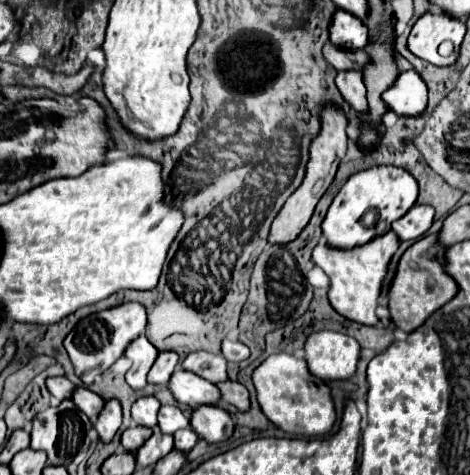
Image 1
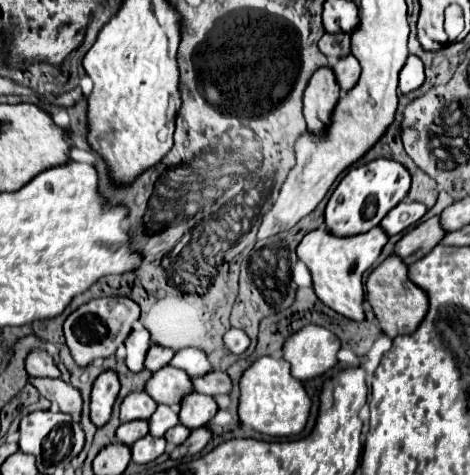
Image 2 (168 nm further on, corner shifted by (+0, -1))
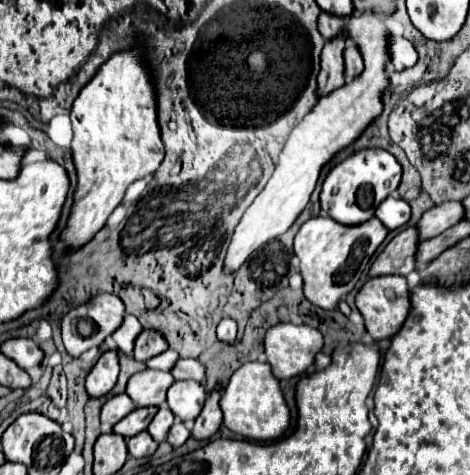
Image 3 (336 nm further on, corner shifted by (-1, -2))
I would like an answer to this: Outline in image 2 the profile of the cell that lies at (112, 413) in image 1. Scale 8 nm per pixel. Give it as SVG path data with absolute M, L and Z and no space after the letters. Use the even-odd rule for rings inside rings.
M113 371L101 373L91 391L91 421L97 427L103 427L109 423L111 413L113 413L113 403L117 401L119 395L119 379Z

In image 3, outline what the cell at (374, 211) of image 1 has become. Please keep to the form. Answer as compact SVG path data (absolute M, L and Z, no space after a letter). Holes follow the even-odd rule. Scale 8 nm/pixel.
M364 148L344 158L330 168L322 182L320 206L322 212L340 224L360 224L374 216L378 204L398 188L402 178L402 168L396 158L382 148Z

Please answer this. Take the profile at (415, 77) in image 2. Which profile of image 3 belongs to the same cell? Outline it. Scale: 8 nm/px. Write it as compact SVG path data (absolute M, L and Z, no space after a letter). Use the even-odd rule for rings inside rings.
M394 34L388 36L388 56L390 56L390 64L396 70L410 68L418 60L414 46L404 36L394 36Z

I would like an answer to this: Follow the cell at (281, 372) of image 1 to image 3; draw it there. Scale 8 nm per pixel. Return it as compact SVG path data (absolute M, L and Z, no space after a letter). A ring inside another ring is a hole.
M246 362L230 376L220 398L220 410L222 424L248 440L278 440L290 426L290 412L280 384L270 376L270 366L266 362Z

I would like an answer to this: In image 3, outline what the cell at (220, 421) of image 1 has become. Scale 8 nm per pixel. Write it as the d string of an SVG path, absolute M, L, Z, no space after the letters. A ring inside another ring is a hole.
M194 380L174 382L166 394L166 402L172 414L182 418L186 424L196 420L198 412L202 410L202 400L206 400L206 390L200 382Z

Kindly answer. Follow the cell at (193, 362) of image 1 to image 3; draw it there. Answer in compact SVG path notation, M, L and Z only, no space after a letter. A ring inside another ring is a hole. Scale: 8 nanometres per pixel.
M166 350L150 360L146 360L146 368L152 368L152 370L170 370L174 366L174 360L178 360L180 356L174 354L172 350Z

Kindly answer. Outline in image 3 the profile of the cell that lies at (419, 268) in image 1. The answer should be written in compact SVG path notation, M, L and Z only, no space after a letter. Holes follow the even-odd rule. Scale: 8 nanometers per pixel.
M380 276L380 278L370 278L360 292L356 294L356 308L360 310L362 318L364 318L364 326L366 332L374 338L374 340L384 340L394 336L400 326L404 324L408 310L410 310L410 292L406 286L406 278L402 276Z

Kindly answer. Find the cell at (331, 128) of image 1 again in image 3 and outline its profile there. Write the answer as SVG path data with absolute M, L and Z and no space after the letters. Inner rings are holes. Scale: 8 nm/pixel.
M344 30L336 38L328 40L322 50L322 70L318 74L318 96L326 96L344 84L342 52L344 52L346 38L348 38L348 32Z

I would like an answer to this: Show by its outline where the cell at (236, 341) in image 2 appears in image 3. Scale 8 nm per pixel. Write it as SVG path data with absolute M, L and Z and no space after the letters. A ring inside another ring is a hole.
M224 316L216 328L216 334L218 334L218 340L222 340L222 342L228 342L228 344L236 342L236 322L232 318Z

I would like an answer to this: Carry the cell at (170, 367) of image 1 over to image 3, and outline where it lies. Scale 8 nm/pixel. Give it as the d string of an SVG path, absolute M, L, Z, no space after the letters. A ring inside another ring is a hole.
M142 330L134 340L134 358L140 362L146 362L164 350L168 350L168 342L158 330Z

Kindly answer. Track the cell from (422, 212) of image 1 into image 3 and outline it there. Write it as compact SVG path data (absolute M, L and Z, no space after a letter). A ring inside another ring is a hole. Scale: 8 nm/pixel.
M388 196L378 208L376 208L376 218L388 228L394 230L402 224L408 222L410 218L410 206L406 204L406 200L402 200L400 196Z

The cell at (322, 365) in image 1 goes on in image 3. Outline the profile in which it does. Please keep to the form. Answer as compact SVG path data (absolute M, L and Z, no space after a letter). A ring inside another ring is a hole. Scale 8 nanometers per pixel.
M280 322L264 334L264 354L278 380L304 374L314 364L314 354L320 352L322 334L310 326Z

